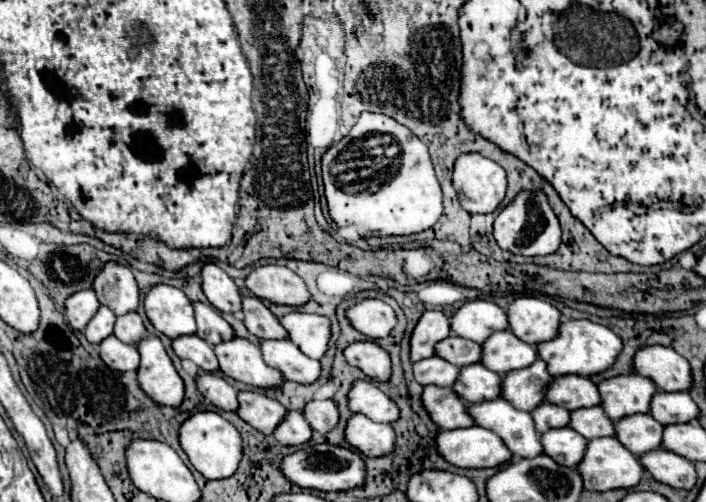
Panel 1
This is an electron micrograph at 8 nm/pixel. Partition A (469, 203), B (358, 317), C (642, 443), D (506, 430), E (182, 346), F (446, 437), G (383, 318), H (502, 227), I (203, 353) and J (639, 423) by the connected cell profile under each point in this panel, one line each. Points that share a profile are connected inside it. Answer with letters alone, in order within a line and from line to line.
A
B G
C J
D
E I
F
H

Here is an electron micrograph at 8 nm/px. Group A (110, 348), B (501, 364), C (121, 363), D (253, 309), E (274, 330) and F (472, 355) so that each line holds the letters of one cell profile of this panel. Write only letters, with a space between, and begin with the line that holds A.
A C
B
D E
F

